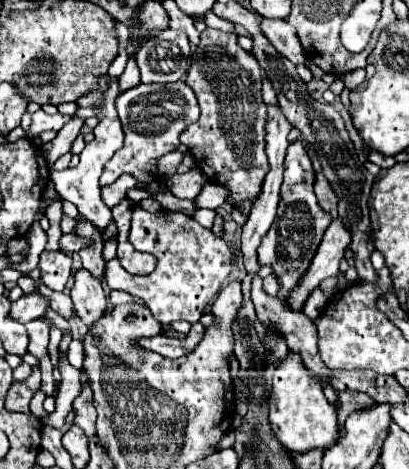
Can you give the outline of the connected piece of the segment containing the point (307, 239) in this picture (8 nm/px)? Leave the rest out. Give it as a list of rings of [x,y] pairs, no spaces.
[[[301,141],[289,143],[283,167],[285,173],[281,183],[281,203],[277,209],[277,217],[273,221],[273,227],[267,231],[263,243],[259,245],[257,255],[261,265],[273,267],[273,273],[281,281],[279,299],[285,301],[287,293],[297,285],[297,279],[305,273],[305,267],[309,267],[309,259],[313,257],[313,251],[317,251],[317,243],[321,243],[321,237],[331,223],[331,217],[321,209],[313,193],[315,169]]]

